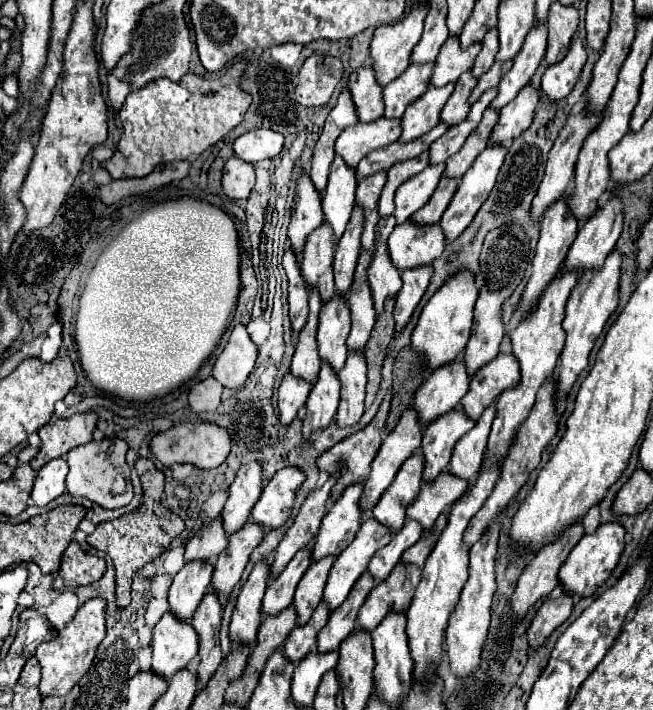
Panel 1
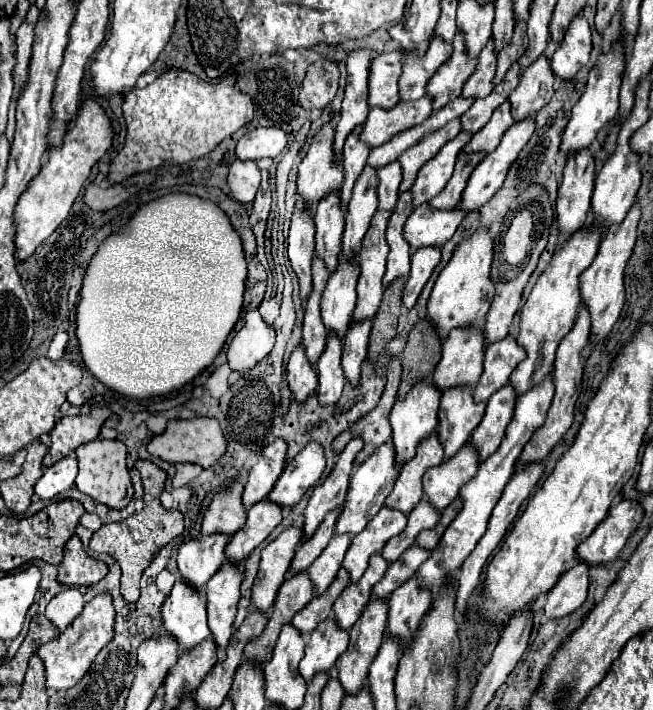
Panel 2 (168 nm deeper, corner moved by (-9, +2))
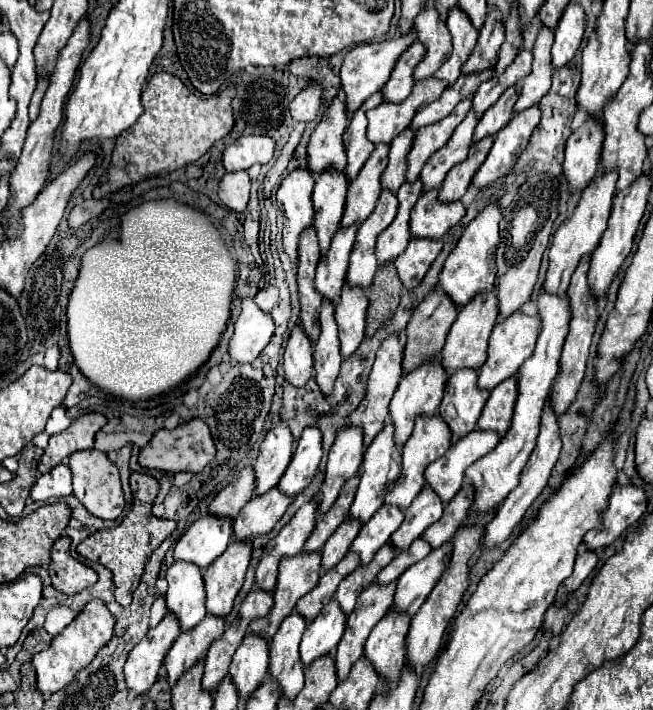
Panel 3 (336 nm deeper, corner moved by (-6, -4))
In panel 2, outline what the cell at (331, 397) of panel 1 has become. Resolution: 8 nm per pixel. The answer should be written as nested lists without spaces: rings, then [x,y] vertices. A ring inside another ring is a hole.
[[[337,333],[327,335],[327,345],[325,351],[321,353],[317,361],[317,373],[319,373],[319,387],[317,387],[317,397],[321,405],[331,405],[337,403],[345,385],[345,375],[341,369],[341,353],[343,353],[343,343]]]

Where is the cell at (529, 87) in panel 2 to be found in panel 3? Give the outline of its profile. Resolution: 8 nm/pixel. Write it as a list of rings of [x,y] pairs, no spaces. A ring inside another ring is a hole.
[[[542,27],[538,33],[536,45],[532,49],[534,63],[532,73],[516,83],[518,87],[518,101],[514,105],[514,113],[520,113],[528,107],[534,107],[540,103],[540,99],[550,91],[552,83],[552,65],[550,65],[550,47],[552,47],[554,35],[548,27]]]

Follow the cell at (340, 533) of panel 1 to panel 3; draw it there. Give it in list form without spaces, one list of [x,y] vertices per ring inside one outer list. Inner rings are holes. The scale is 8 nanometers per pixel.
[[[386,421],[384,429],[376,435],[372,445],[364,453],[364,461],[360,467],[360,485],[356,489],[356,497],[354,497],[354,503],[350,507],[352,519],[356,519],[364,525],[382,507],[387,485],[396,482],[400,477],[401,462],[400,448],[394,445],[394,425],[392,425],[392,421]]]

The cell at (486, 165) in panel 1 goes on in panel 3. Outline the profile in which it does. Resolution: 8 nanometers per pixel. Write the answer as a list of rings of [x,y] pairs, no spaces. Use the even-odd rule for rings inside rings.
[[[534,105],[522,113],[516,113],[512,117],[512,123],[506,125],[506,129],[498,131],[496,141],[482,163],[482,167],[476,171],[472,185],[478,189],[484,189],[498,181],[500,177],[508,175],[518,159],[518,155],[524,151],[532,131],[540,123],[540,109]]]

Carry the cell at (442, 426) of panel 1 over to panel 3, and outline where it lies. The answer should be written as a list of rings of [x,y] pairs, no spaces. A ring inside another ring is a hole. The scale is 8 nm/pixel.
[[[472,369],[454,371],[444,389],[444,399],[440,403],[440,417],[448,423],[452,431],[452,443],[476,429],[480,411],[488,401],[488,391],[476,387],[478,373]]]

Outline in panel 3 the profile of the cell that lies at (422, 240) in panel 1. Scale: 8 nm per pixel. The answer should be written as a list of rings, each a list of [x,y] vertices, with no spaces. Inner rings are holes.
[[[438,191],[424,193],[412,209],[410,215],[410,233],[420,239],[442,239],[450,227],[458,225],[466,209],[460,201],[440,203]]]

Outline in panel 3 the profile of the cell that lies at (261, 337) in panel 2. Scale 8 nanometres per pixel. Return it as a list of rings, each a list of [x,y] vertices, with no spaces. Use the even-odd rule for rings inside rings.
[[[242,299],[242,313],[234,323],[234,335],[228,345],[228,353],[236,363],[254,361],[262,349],[270,343],[274,333],[274,321],[268,313],[260,311],[252,299]]]

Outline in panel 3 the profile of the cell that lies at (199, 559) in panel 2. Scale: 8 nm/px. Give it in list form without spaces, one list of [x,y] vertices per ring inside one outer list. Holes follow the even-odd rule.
[[[206,515],[198,519],[180,537],[174,547],[174,559],[194,563],[206,569],[214,559],[218,559],[232,541],[232,521]]]

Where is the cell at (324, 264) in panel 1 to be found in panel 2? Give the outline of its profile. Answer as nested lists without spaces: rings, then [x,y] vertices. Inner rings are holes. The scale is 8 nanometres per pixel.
[[[327,193],[315,207],[315,225],[317,225],[317,257],[321,257],[329,271],[337,269],[341,253],[341,235],[343,235],[343,211],[339,193]]]

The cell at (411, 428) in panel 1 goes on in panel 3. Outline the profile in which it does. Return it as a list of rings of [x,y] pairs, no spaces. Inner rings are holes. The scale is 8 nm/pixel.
[[[434,357],[432,361],[426,361],[422,367],[408,373],[406,377],[402,377],[402,381],[400,381],[400,385],[398,385],[398,389],[390,401],[390,419],[394,423],[394,439],[396,439],[398,447],[402,447],[410,439],[416,417],[420,417],[420,415],[432,417],[436,413],[436,409],[442,401],[442,395],[444,395],[446,377],[448,377],[448,373],[440,365],[438,357]]]

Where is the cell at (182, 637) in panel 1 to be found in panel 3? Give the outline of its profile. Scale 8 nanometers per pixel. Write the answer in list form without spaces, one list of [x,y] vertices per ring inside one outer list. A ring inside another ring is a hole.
[[[176,561],[166,571],[168,591],[166,591],[166,605],[168,611],[180,623],[182,631],[194,629],[206,617],[206,597],[204,597],[204,583],[200,569],[192,563]]]

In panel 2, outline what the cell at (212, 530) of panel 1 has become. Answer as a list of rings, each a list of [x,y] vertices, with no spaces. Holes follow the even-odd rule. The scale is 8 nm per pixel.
[[[235,481],[227,489],[219,491],[203,515],[201,533],[225,533],[233,535],[241,525],[245,525],[245,507],[241,501],[243,485]]]

